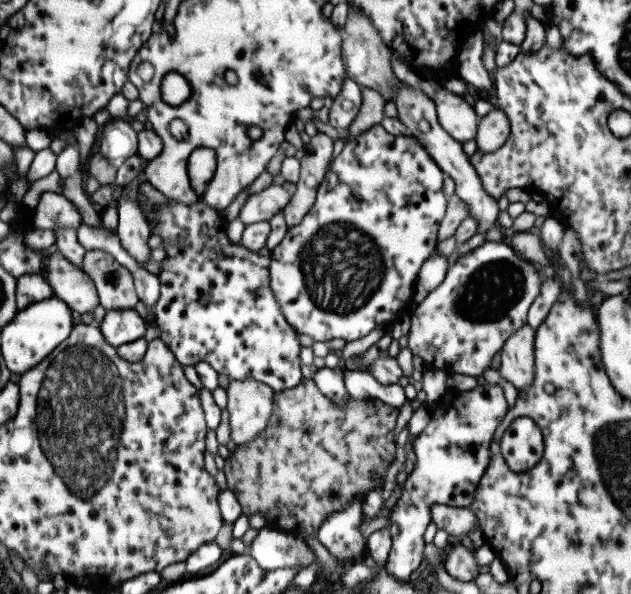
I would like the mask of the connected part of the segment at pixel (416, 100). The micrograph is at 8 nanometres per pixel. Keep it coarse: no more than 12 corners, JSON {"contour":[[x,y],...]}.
{"contour":[[406,85],[396,90],[396,117],[455,180],[477,233],[476,248],[499,215],[469,161],[468,147],[440,126],[435,102]]}

